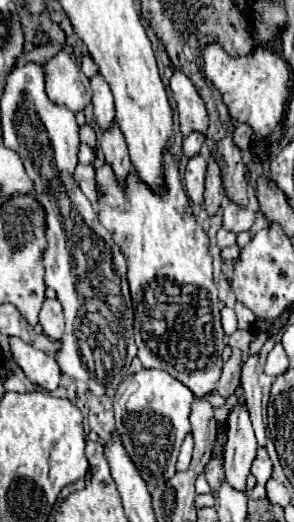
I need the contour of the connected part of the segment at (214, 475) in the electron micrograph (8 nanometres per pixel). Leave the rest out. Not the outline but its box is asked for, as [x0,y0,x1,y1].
[204,454,224,494]

